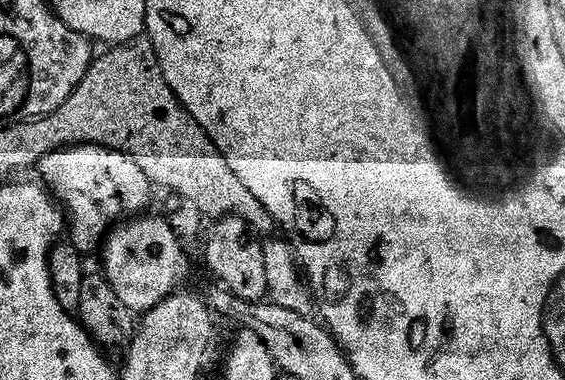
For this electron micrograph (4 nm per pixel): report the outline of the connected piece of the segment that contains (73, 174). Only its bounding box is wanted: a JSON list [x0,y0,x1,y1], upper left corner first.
[39,144,152,256]

